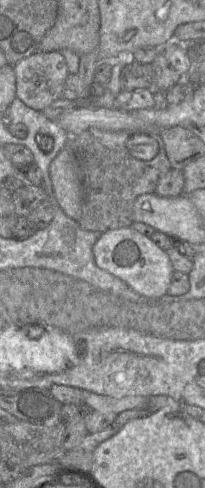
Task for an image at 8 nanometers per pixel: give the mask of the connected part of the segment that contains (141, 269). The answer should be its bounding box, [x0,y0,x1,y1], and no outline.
[93,228,175,298]

